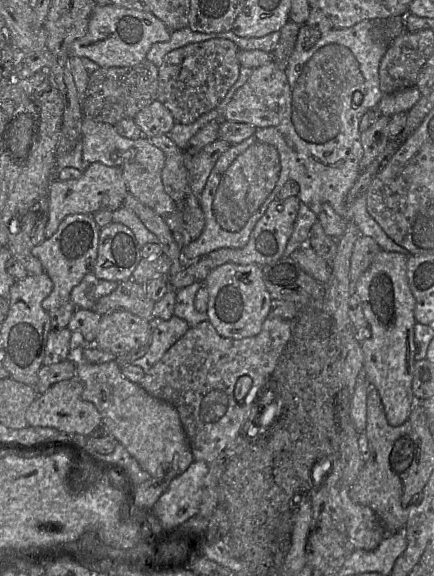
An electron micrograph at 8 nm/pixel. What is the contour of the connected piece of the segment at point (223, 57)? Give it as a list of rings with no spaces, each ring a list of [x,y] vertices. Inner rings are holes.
[[[211,39],[204,42],[191,43],[169,52],[158,67],[157,101],[170,111],[176,123],[184,125],[193,123],[203,114],[214,110],[237,81],[241,68],[237,60],[238,51],[239,48],[230,40]]]

